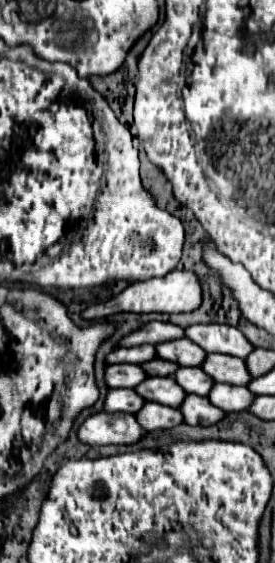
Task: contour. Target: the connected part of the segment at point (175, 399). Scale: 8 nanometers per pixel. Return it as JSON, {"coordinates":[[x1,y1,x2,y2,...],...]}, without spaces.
{"coordinates":[[147,376,139,386,135,386,135,392,145,400,167,404,171,408,177,408,179,402,183,402,185,398,185,390,173,378]]}

